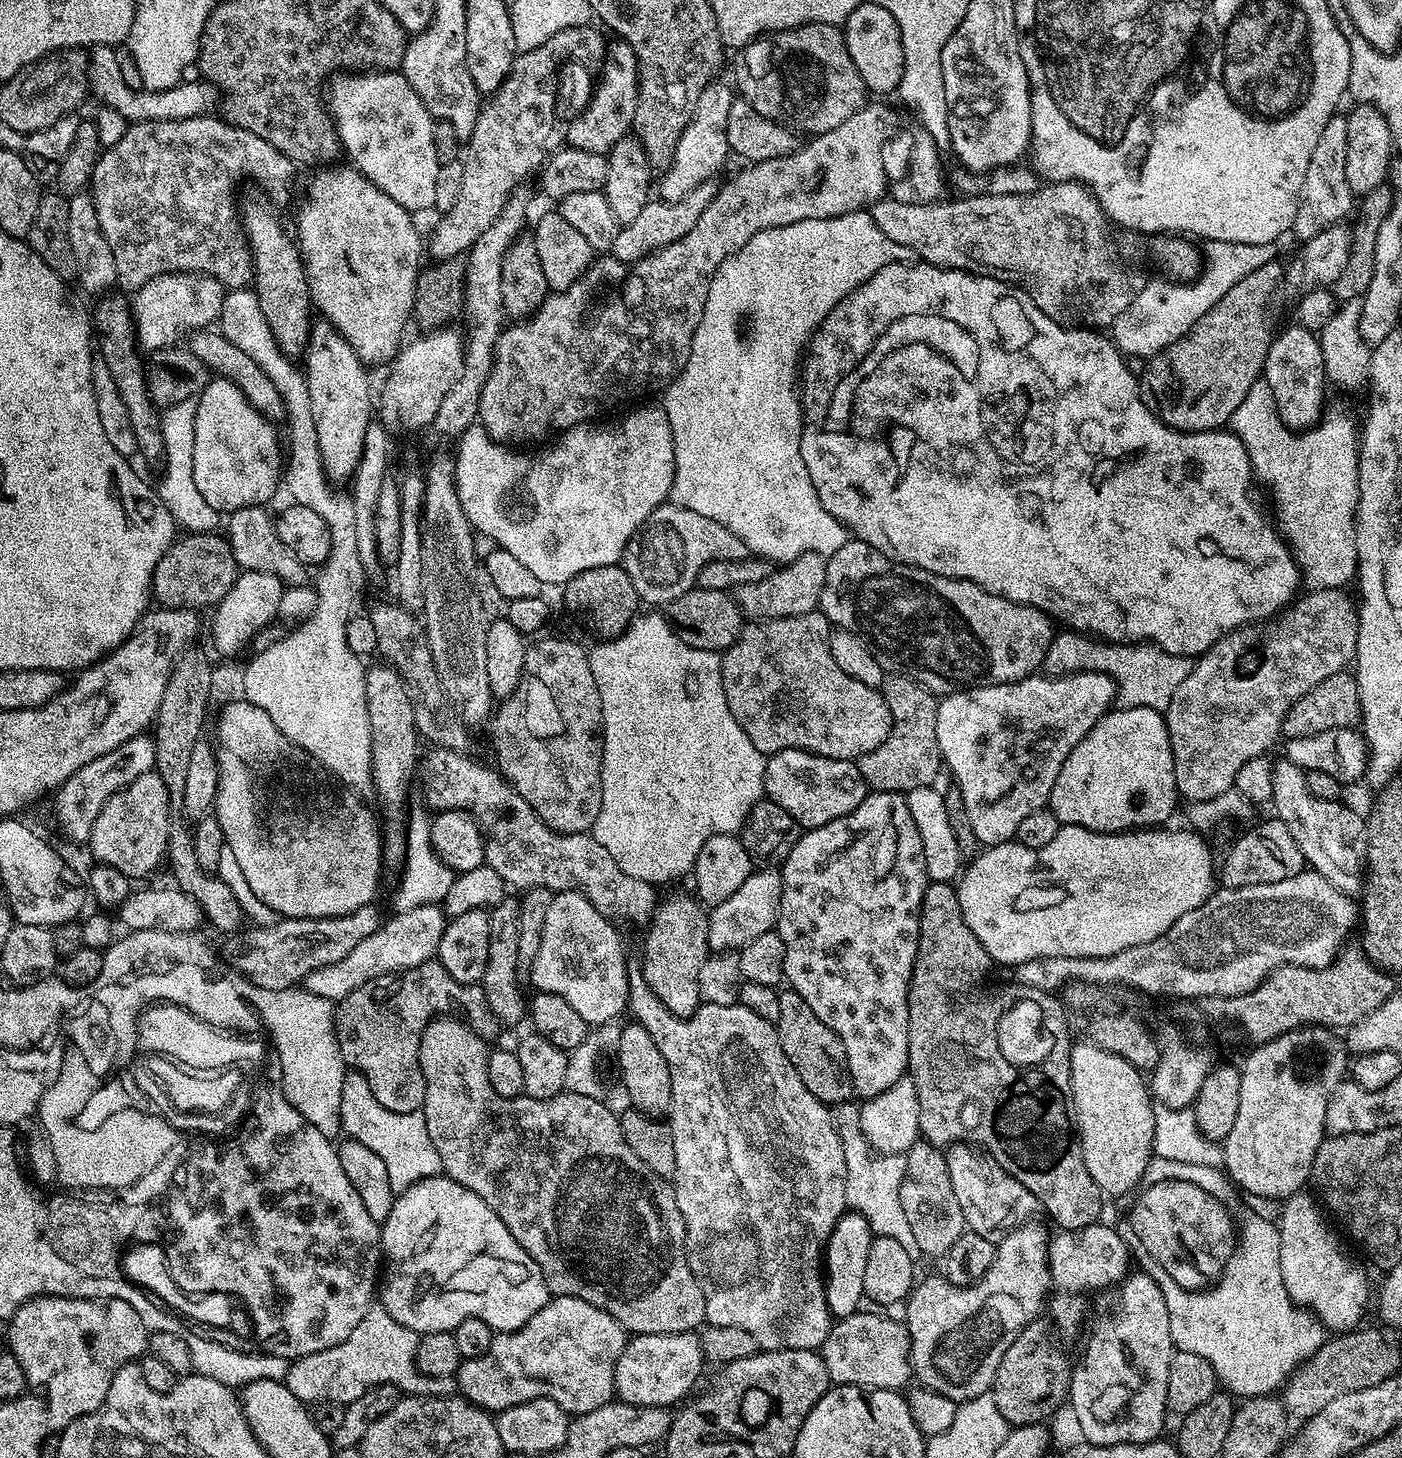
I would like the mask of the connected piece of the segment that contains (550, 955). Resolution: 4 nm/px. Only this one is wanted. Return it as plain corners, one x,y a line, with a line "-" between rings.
580,892
555,893
550,902
548,922
542,930
542,946
530,966
533,989
566,998
566,1002
574,1006
575,1012
589,1026
619,1021
619,1016
625,1015
628,1006
628,960
624,956
624,944
612,924
615,923
600,913

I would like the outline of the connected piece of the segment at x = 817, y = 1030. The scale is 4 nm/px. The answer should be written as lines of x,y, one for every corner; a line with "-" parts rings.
784,990
780,992
778,1002
778,1018
774,1022
776,1033
782,1042
782,1050
786,1050
786,1058
798,1070
798,1078
806,1082
806,1090
814,1094
823,1104
835,1106
851,1101
854,1096
852,1079
848,1073
846,1050
842,1046
840,1036
806,1006
806,1002
797,992

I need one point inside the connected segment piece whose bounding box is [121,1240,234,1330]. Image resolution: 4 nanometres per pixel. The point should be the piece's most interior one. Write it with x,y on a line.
144,1264

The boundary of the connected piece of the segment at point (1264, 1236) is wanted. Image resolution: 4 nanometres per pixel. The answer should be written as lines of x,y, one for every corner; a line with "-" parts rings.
1248,1196
1246,1202
1260,1216
1248,1216
1244,1221
1239,1221
1238,1247
1224,1267
1220,1279
1211,1286
1203,1290
1183,1288
1170,1278
1170,1274
1166,1274
1166,1270
1158,1266
1147,1269
1148,1276
1154,1278
1154,1282
1162,1290
1162,1298
1166,1298
1173,1349
1206,1358
1206,1362
1214,1366
1217,1381
1236,1398
1275,1393
1294,1369
1303,1360
1310,1359
1324,1345
1326,1339
1326,1329
1320,1319
1293,1302
1286,1290
1286,1282
1282,1282
1280,1229
1273,1223
1279,1221
1281,1201
1267,1196

